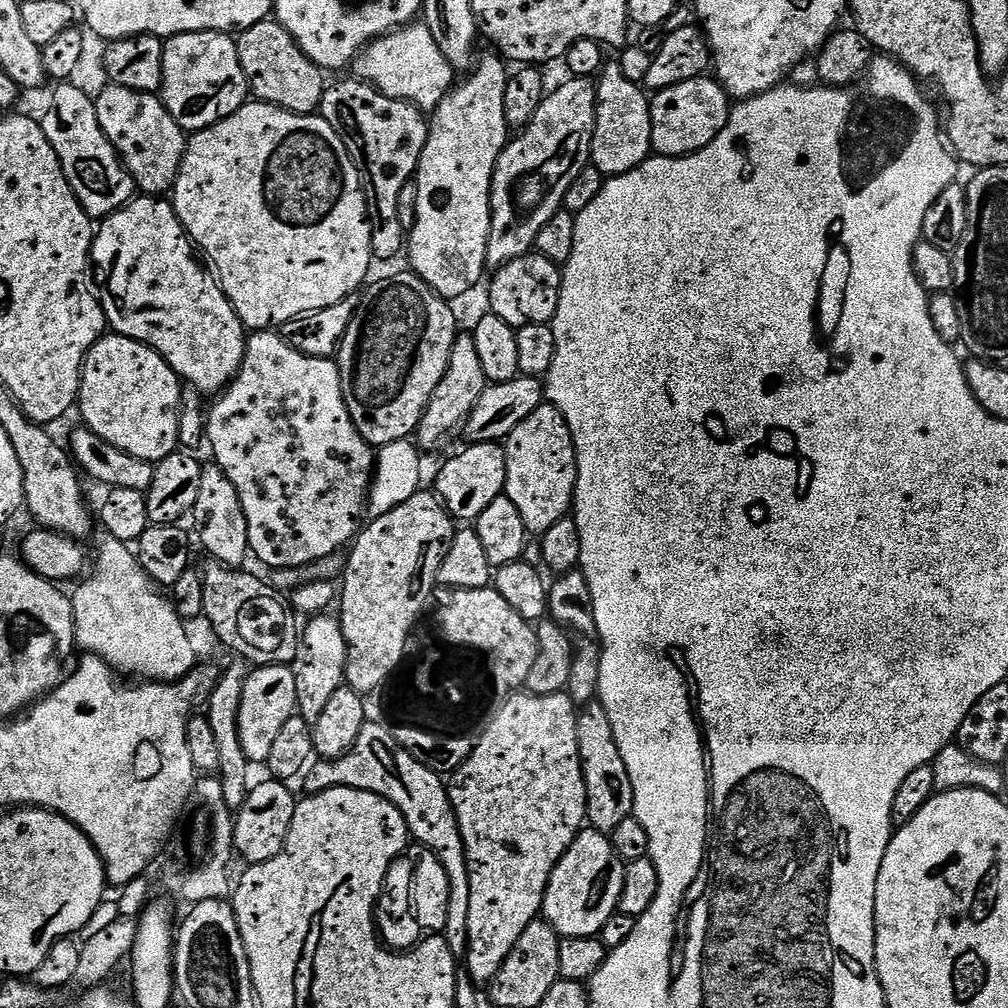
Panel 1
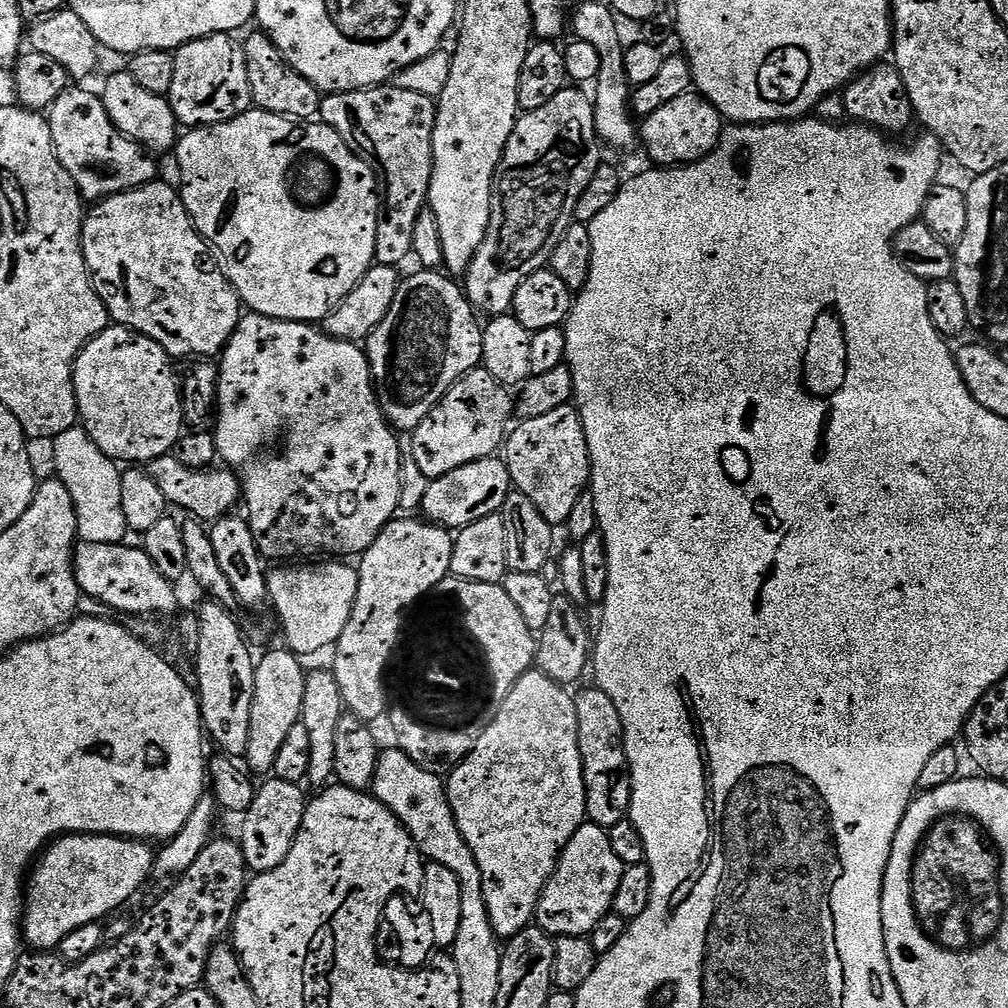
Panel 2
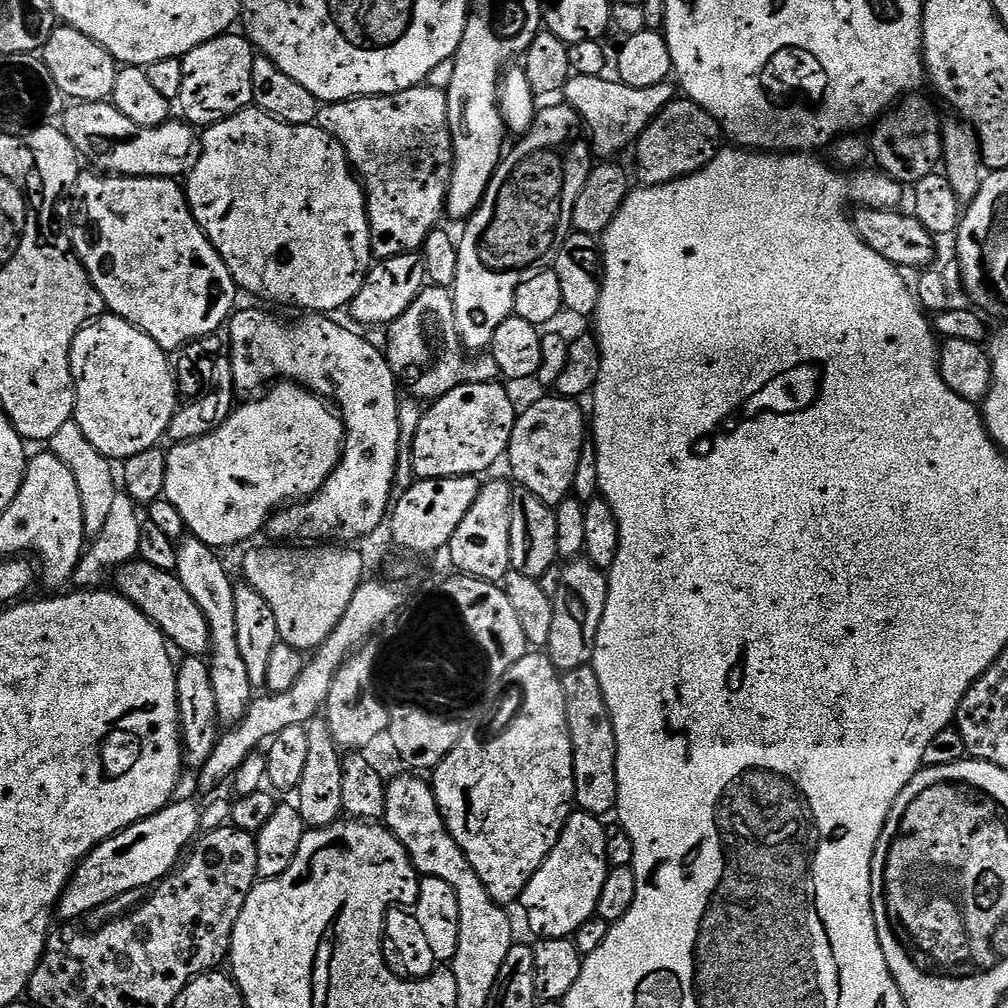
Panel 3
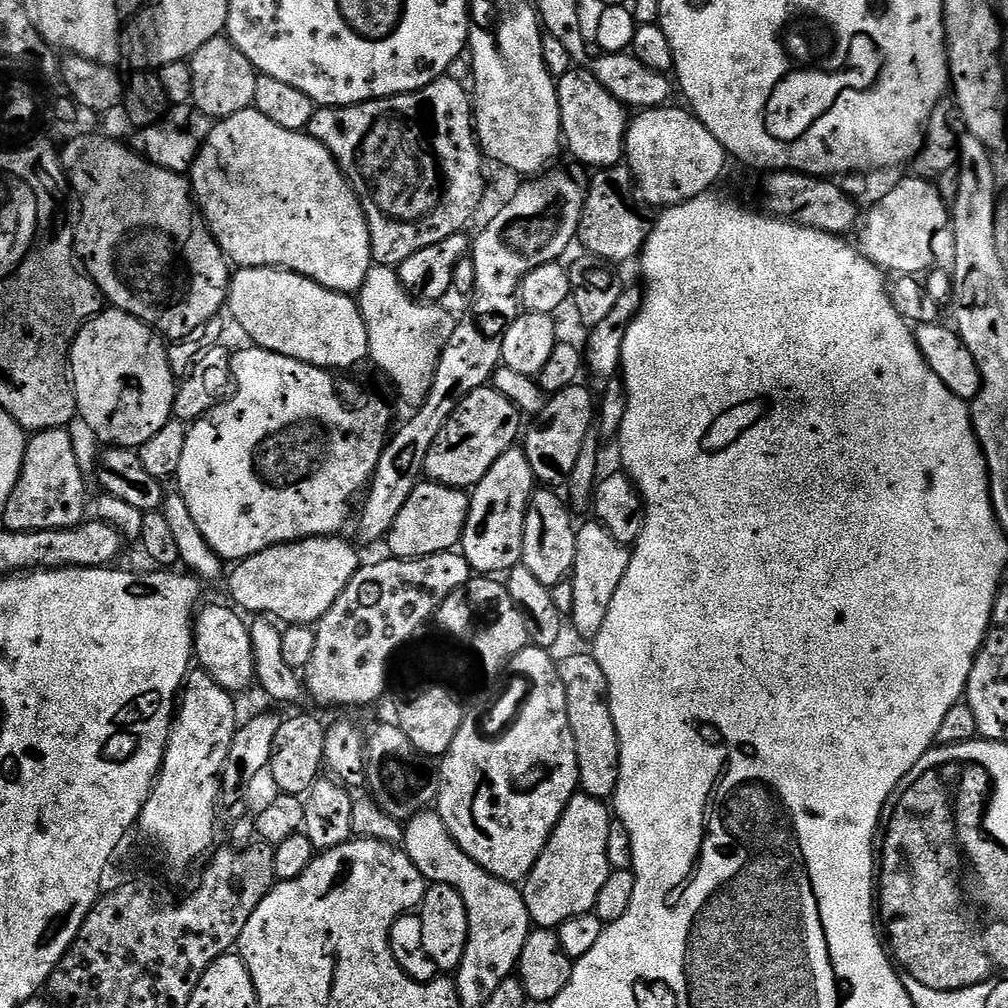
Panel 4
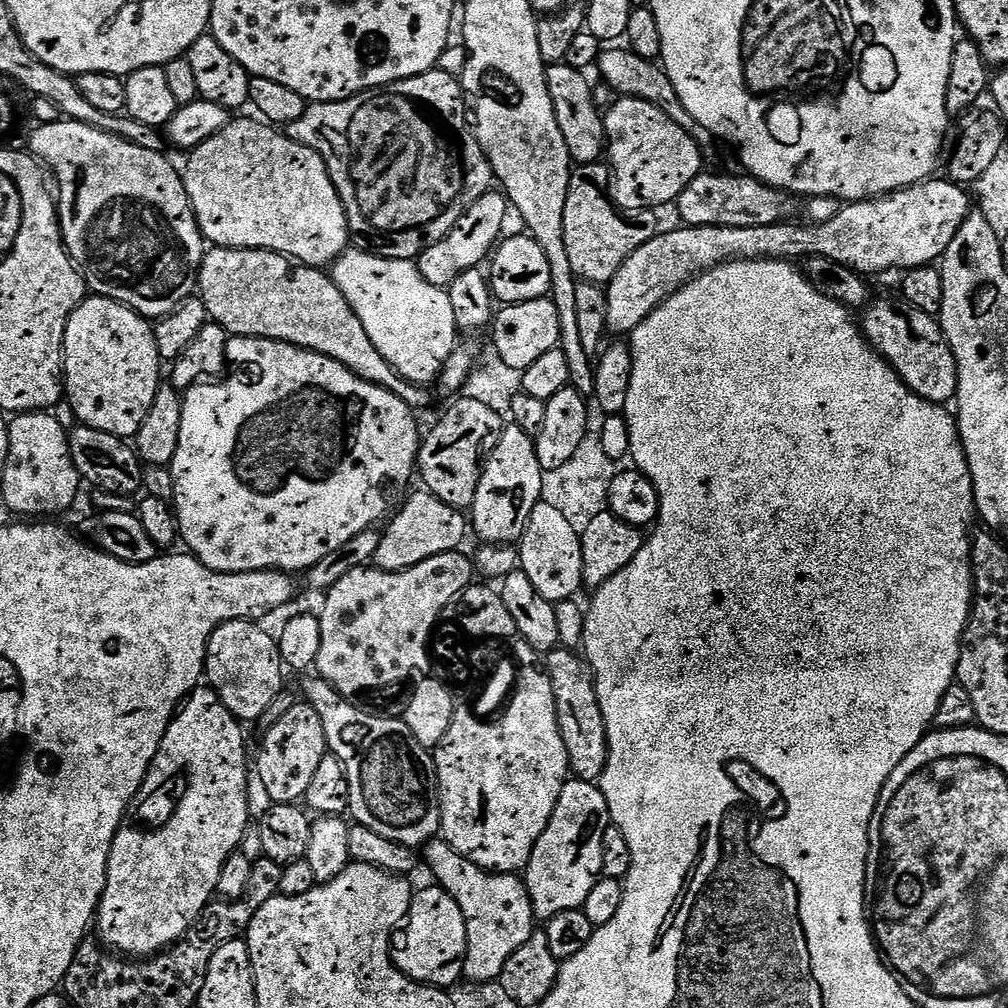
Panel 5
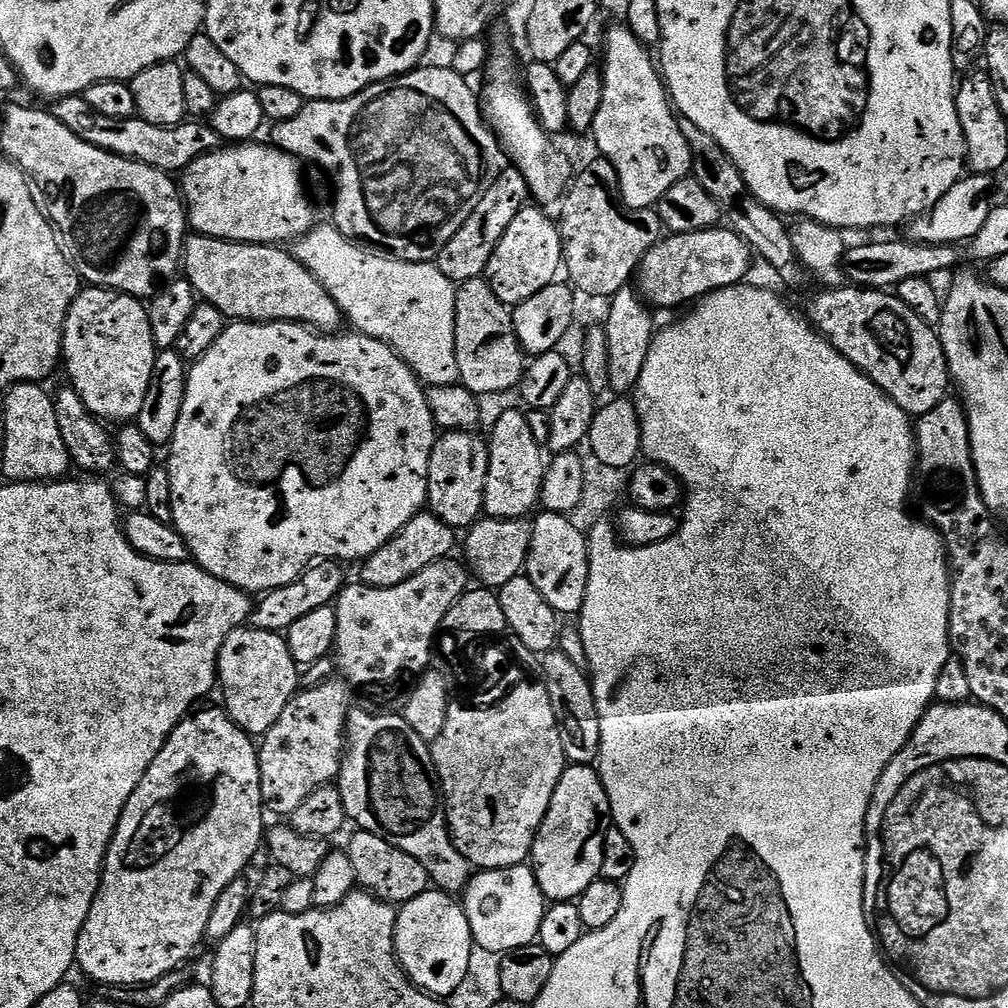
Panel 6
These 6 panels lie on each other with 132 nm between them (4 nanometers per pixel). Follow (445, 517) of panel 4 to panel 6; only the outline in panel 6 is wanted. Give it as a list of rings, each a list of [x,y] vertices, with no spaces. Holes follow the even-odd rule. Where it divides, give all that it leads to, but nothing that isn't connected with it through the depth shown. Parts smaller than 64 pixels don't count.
[[[431,510],[420,512],[401,532],[386,546],[382,546],[373,556],[359,565],[359,583],[368,584],[372,588],[389,588],[406,582],[406,578],[414,578],[426,566],[439,560],[449,559],[453,555],[452,547],[456,544],[457,529],[451,528],[442,518],[438,518]]]

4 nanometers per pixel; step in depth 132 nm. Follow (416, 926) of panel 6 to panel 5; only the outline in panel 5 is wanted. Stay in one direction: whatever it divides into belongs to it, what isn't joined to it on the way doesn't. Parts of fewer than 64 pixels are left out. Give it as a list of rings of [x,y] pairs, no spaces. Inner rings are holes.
[[[439,886],[424,888],[412,897],[408,919],[403,925],[404,945],[395,949],[396,967],[420,984],[431,984],[434,988],[451,989],[461,983],[464,974],[466,942],[466,918],[458,910],[458,902]]]

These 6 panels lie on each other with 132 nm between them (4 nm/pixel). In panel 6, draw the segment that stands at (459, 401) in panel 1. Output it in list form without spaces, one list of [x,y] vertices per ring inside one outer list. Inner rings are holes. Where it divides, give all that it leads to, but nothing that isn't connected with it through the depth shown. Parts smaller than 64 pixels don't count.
[[[445,431],[430,454],[427,507],[451,528],[468,530],[485,515],[488,444],[471,431]]]

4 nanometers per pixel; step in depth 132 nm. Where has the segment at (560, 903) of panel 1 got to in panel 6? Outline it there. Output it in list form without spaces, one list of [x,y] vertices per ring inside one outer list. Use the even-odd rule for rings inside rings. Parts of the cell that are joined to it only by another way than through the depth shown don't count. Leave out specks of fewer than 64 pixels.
[[[568,764],[554,790],[554,798],[550,798],[550,810],[546,810],[546,818],[538,830],[530,857],[530,867],[538,878],[545,901],[575,902],[580,899],[586,886],[590,886],[590,882],[601,879],[602,846],[611,827],[612,807],[599,771],[590,764]]]

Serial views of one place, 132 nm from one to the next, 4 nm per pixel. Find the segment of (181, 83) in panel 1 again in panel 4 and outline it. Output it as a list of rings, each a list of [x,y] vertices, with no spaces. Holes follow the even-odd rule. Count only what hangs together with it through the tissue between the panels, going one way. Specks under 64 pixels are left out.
[[[227,35],[215,36],[210,42],[203,44],[190,57],[190,63],[194,78],[192,104],[199,115],[219,122],[252,107],[254,82],[258,75],[256,67],[250,62],[250,58],[246,58],[246,54],[242,54],[242,50],[232,45]]]

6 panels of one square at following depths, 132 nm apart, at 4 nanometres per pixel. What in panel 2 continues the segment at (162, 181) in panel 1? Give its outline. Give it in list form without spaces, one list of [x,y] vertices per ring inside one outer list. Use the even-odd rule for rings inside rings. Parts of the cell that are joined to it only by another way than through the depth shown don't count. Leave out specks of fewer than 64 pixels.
[[[126,71],[116,72],[104,84],[102,91],[104,109],[110,122],[126,138],[141,144],[149,153],[171,153],[178,143],[178,121],[167,96],[150,94],[150,90],[138,86],[134,78]]]

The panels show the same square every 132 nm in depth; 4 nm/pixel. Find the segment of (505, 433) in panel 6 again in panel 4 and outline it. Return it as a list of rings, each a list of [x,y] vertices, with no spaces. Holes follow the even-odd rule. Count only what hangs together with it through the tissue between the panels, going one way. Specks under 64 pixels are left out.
[[[513,446],[504,451],[486,470],[468,501],[468,517],[464,533],[460,535],[459,551],[466,558],[473,573],[507,574],[521,563],[522,530],[528,509],[528,499],[534,491],[534,477],[523,447]]]

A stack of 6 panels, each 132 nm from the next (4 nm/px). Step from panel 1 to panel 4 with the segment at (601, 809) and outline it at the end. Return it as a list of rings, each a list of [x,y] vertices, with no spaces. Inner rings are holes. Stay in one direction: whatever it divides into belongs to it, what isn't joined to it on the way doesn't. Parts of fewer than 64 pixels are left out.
[[[576,652],[573,656],[559,657],[556,669],[565,690],[566,718],[570,734],[574,738],[578,762],[579,791],[583,795],[593,796],[595,800],[611,801],[612,795],[616,793],[620,751],[614,720],[610,718],[608,687],[602,668],[598,666],[595,656],[583,656],[582,653]]]

